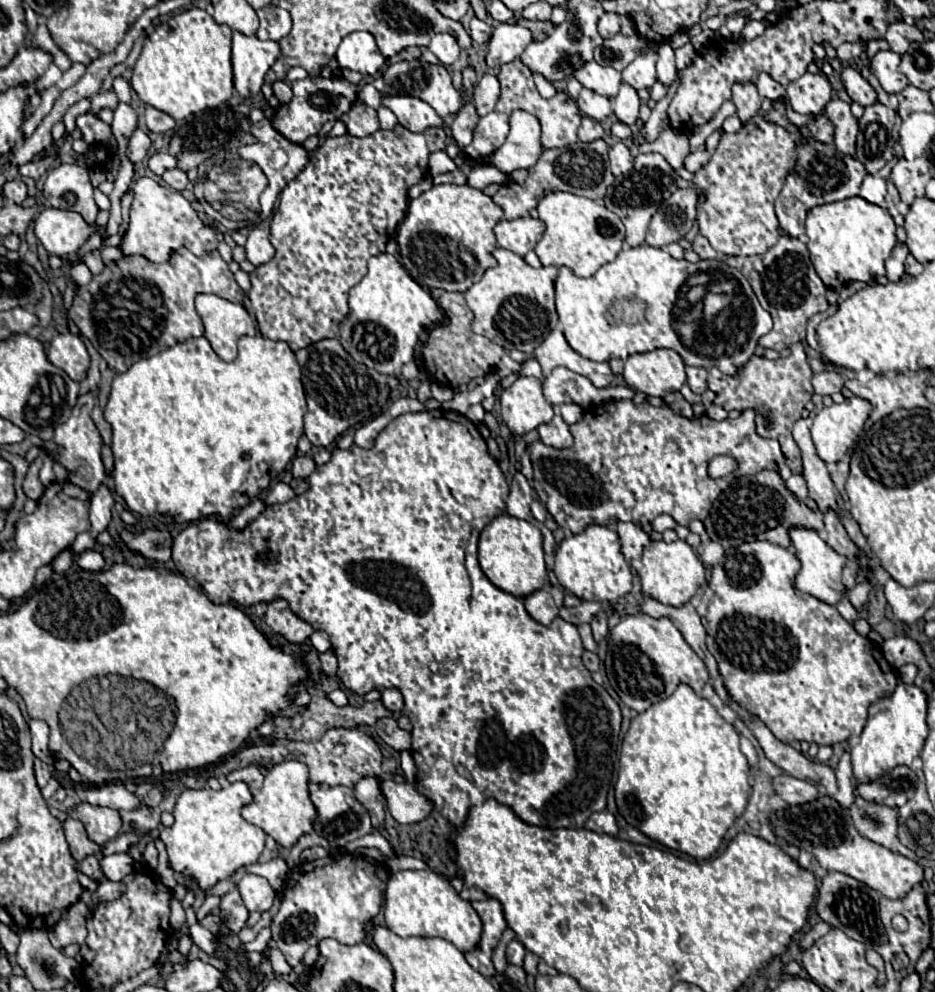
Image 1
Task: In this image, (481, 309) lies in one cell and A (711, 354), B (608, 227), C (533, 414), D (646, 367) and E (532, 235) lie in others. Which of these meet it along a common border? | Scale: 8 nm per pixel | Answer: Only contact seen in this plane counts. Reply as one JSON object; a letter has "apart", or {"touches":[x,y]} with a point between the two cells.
{"A":{"touches":[555,296]},"B":{"touches":[550,265]},"C":"apart","D":"apart","E":{"touches":[510,251]}}

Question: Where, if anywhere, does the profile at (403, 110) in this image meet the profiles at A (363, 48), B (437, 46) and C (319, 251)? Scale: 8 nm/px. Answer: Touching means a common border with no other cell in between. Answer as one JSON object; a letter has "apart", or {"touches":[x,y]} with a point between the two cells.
{"A":"apart","B":"apart","C":{"touches":[417,132]}}

